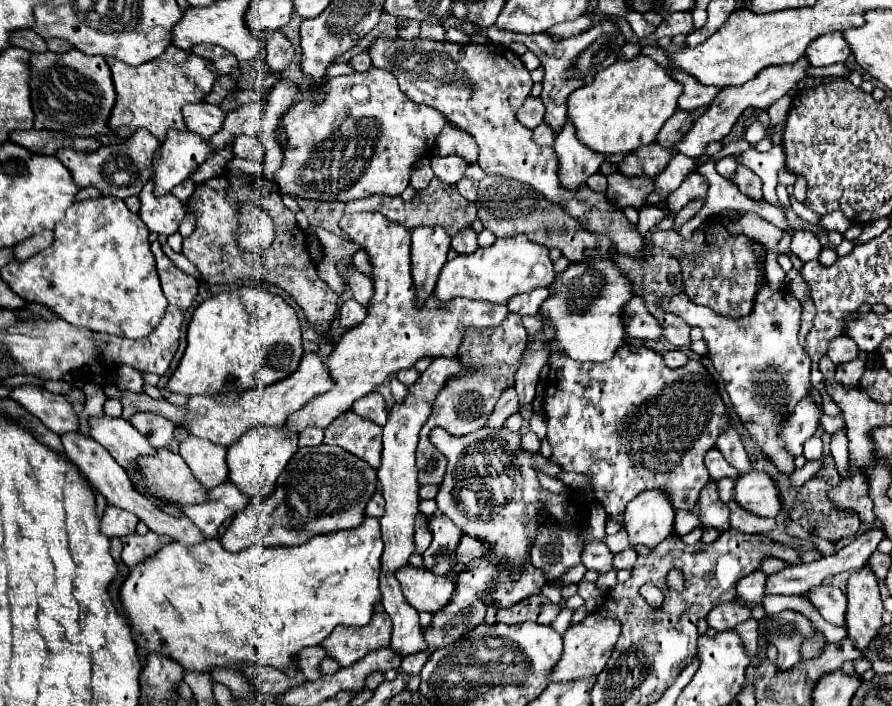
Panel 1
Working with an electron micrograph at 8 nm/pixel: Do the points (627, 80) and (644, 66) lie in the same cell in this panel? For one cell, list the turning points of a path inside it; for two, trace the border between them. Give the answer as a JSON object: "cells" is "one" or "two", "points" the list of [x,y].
{"cells":"one","points":[[629,87]]}

